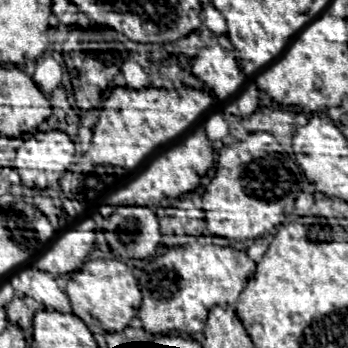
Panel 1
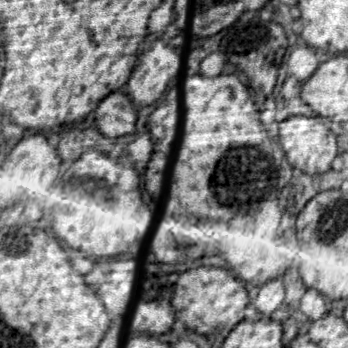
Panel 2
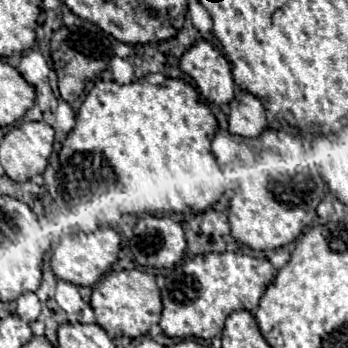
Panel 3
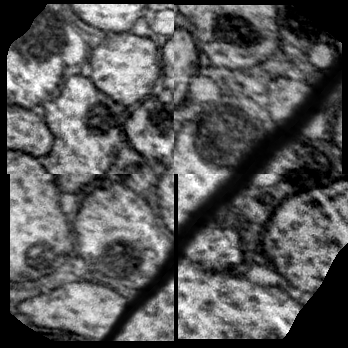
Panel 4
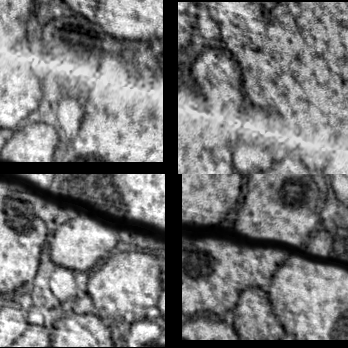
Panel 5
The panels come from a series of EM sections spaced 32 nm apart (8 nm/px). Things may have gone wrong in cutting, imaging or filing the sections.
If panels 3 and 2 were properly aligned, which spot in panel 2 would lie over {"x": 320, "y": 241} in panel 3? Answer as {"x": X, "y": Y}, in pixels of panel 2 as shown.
{"x": 35, "y": 244}

